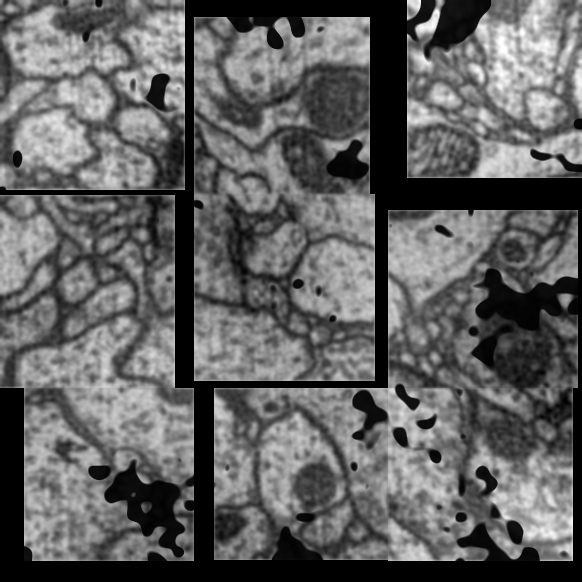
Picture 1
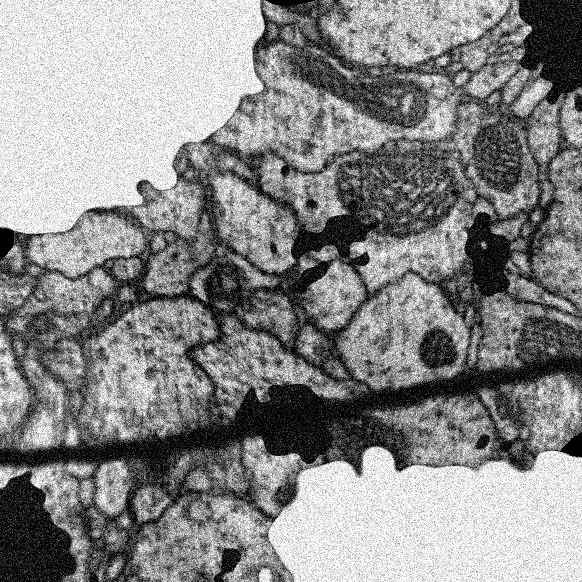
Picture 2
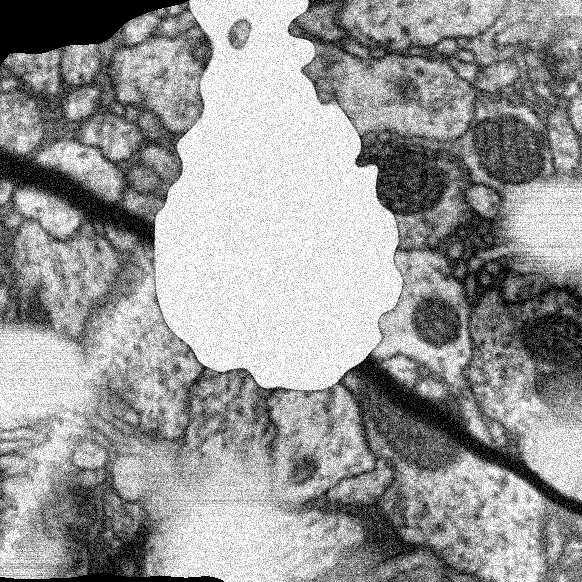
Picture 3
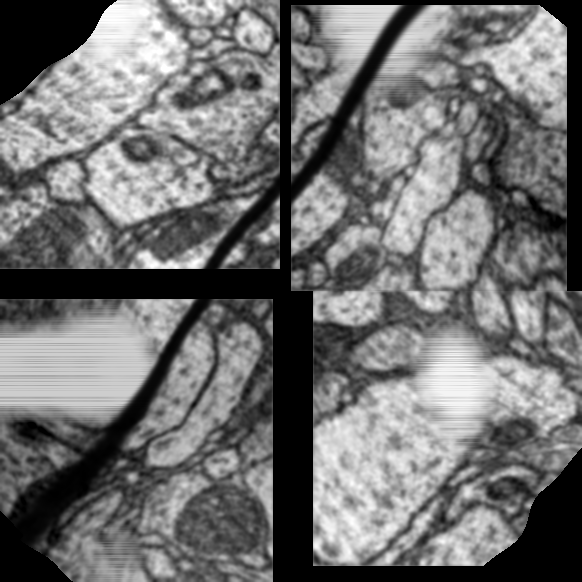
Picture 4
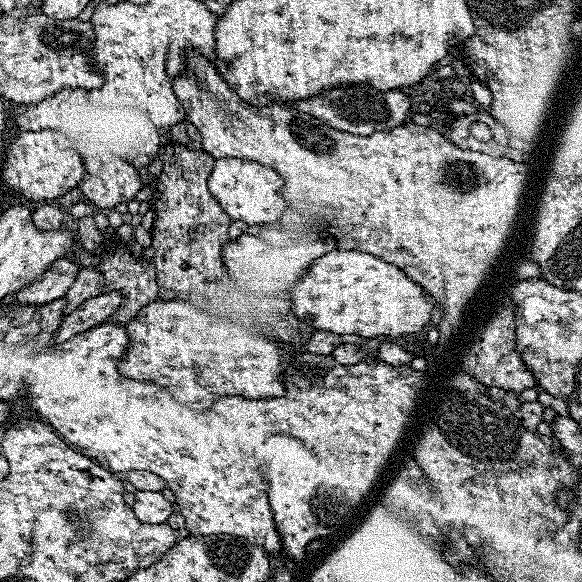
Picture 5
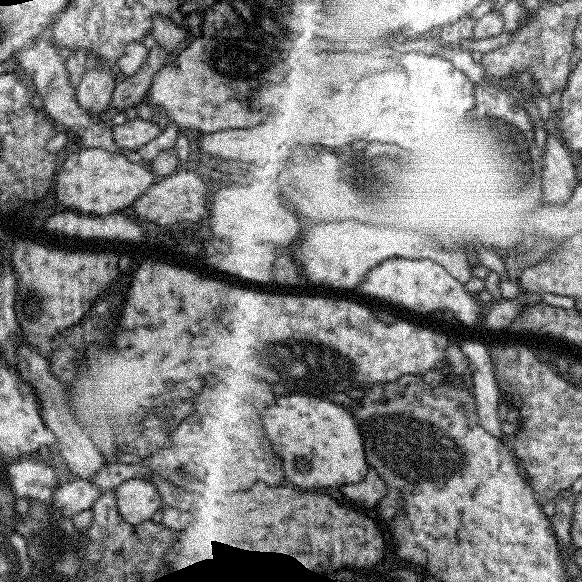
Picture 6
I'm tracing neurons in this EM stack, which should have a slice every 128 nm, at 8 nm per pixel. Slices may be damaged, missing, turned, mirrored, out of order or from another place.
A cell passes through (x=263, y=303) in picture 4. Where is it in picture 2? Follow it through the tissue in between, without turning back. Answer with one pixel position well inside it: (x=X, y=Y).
(x=314, y=345)

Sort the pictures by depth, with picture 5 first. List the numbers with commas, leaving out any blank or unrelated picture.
5, 1, 2, 3, 6, 4

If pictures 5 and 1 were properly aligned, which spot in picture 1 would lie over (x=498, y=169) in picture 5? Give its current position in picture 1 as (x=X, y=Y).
(x=479, y=153)

